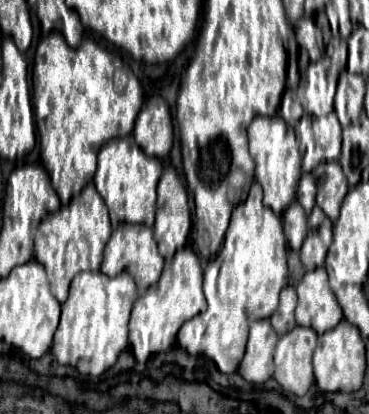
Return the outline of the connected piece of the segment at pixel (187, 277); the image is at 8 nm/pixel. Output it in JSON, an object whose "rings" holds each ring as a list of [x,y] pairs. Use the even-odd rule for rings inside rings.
{"rings":[[[191,246],[177,250],[171,265],[163,269],[157,284],[153,284],[133,304],[129,322],[129,344],[137,362],[147,360],[151,354],[169,350],[175,342],[181,324],[207,308],[201,284],[203,284],[203,270],[197,254],[191,250]]]}

